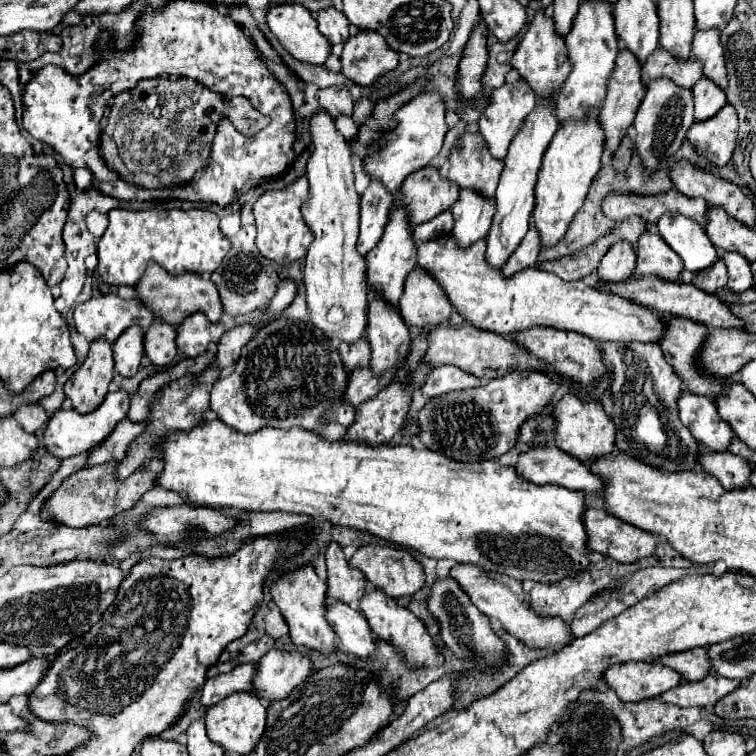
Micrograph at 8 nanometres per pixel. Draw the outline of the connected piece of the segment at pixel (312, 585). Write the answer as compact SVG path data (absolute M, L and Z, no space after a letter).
M305 566L289 576L279 578L271 586L273 602L279 606L287 626L289 636L295 646L305 646L309 650L315 650L323 656L329 656L331 652L337 652L337 634L329 626L325 614L327 614L327 584L315 574L313 566Z

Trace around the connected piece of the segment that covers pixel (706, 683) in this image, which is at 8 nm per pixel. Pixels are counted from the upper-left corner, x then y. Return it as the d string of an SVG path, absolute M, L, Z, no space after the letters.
M707 674L703 680L695 682L681 682L679 686L663 692L659 698L665 704L675 704L681 708L687 706L713 706L717 704L725 694L729 694L733 688L737 688L739 680L723 678L713 674Z

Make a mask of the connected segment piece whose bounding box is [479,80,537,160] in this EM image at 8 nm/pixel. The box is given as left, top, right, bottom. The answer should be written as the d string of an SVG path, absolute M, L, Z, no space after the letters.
M517 80L513 84L503 84L501 88L497 88L497 92L493 92L491 104L481 112L481 118L479 118L479 132L487 140L489 152L493 156L497 156L499 160L507 156L507 148L511 140L521 130L521 126L525 124L527 116L535 106L537 106L537 96L533 96L533 90L523 80Z

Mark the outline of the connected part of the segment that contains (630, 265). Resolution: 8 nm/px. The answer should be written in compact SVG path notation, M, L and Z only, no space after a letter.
M617 242L613 244L613 248L609 248L609 252L601 258L599 266L597 266L597 278L601 284L617 284L617 282L625 282L633 276L633 268L635 268L635 250L629 248L629 244L625 242Z

